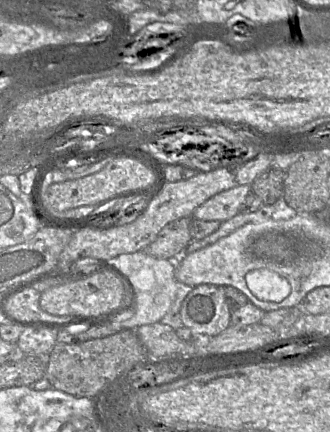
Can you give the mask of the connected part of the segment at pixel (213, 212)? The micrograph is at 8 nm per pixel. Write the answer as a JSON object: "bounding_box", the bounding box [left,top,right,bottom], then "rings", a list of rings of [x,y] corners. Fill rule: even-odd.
{"bounding_box":[192,185,251,221],"rings":[[[238,185],[220,192],[197,207],[192,217],[203,221],[229,220],[239,213],[241,204],[250,192],[251,185]]]}

